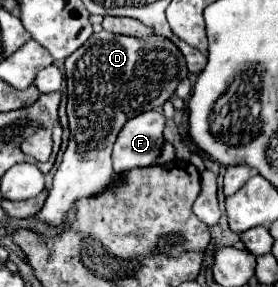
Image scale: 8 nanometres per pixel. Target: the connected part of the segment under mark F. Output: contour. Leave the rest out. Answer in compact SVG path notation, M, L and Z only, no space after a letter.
M159 111L141 113L129 119L129 123L125 123L119 131L113 145L115 173L123 173L133 167L153 165L159 159L161 147L165 143L163 129L165 117Z

